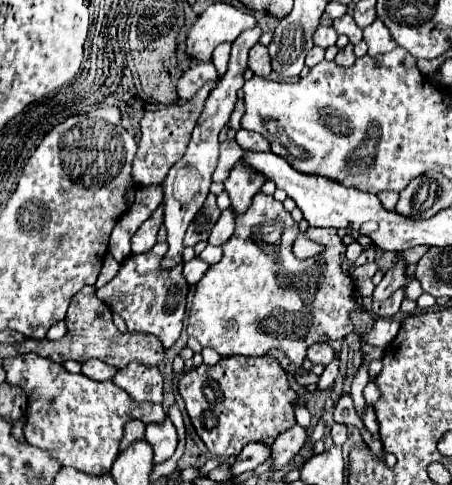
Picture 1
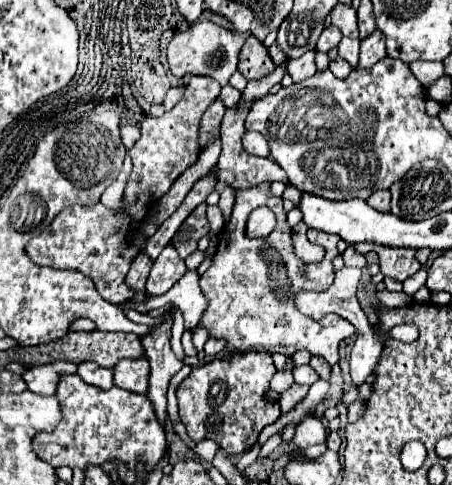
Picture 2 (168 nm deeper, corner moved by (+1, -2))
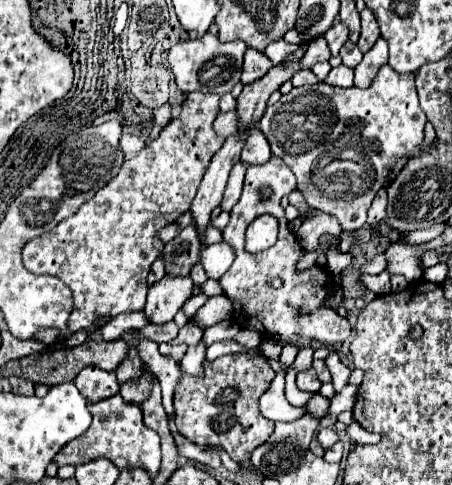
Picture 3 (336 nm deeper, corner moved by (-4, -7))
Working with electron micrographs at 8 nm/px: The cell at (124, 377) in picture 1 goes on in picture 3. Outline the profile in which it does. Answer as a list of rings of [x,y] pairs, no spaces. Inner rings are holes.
[[[130,352],[128,358],[116,368],[118,384],[124,384],[124,382],[128,382],[128,380],[136,380],[136,376],[140,376],[140,368],[144,368],[144,362],[140,360],[138,354]]]

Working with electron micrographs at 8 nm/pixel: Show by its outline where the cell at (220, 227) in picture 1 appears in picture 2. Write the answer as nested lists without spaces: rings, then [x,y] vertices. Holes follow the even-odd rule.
[[[225,187],[225,189],[221,191],[221,199],[219,199],[219,207],[221,207],[221,211],[223,211],[225,221],[229,221],[229,215],[231,215],[231,209],[233,209],[233,201],[235,201],[235,189]]]

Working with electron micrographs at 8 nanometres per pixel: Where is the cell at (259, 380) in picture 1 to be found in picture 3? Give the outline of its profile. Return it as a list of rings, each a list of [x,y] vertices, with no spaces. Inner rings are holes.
[[[228,354],[204,364],[204,378],[184,374],[174,394],[176,428],[194,444],[222,446],[234,462],[246,462],[252,448],[272,436],[274,422],[258,410],[258,398],[268,390],[276,372],[264,354]]]

